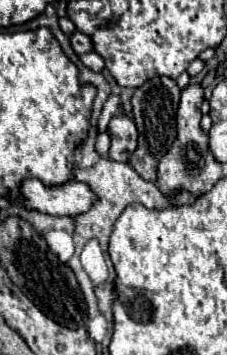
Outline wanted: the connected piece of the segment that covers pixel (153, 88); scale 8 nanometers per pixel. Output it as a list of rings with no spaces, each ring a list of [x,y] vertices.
[[[156,76],[156,78],[148,80],[140,88],[136,88],[136,92],[132,96],[134,122],[138,126],[140,138],[138,138],[136,152],[130,156],[130,164],[148,182],[156,182],[158,160],[166,154],[166,150],[170,148],[170,144],[176,138],[176,110],[178,110],[178,102],[180,102],[180,88],[168,76]]]

